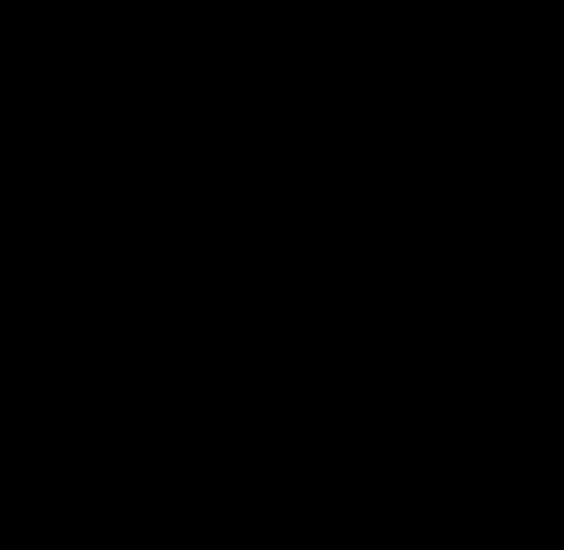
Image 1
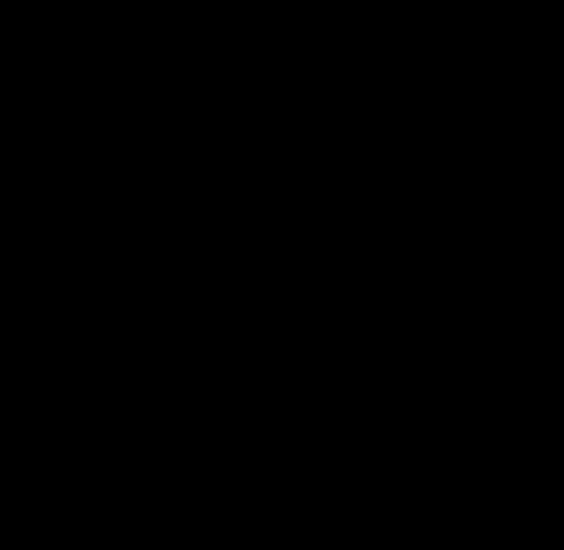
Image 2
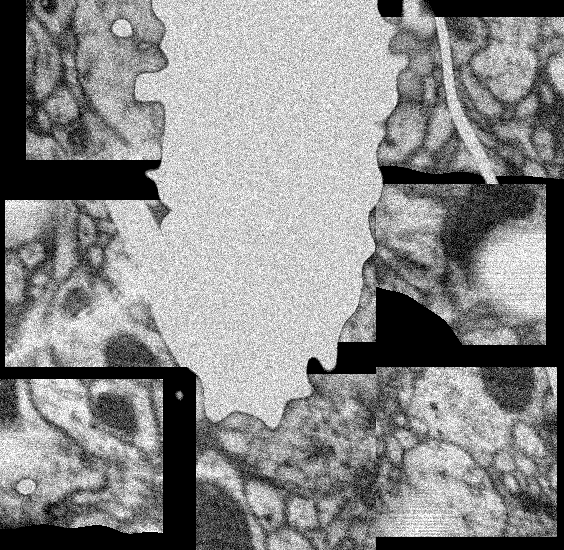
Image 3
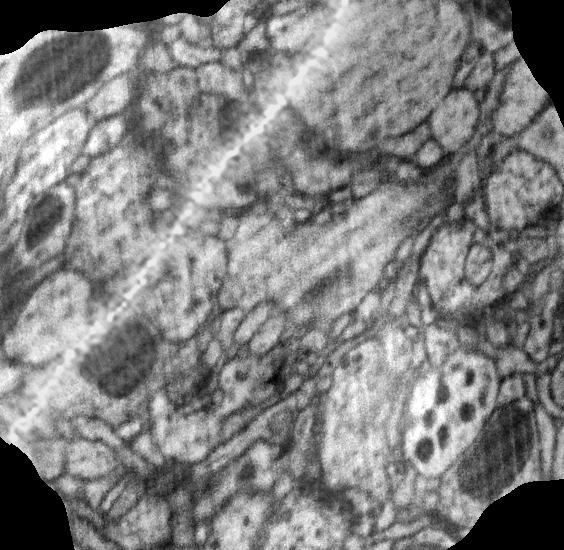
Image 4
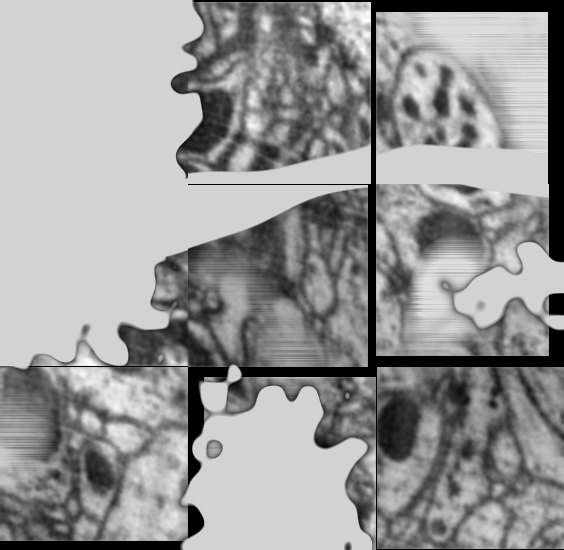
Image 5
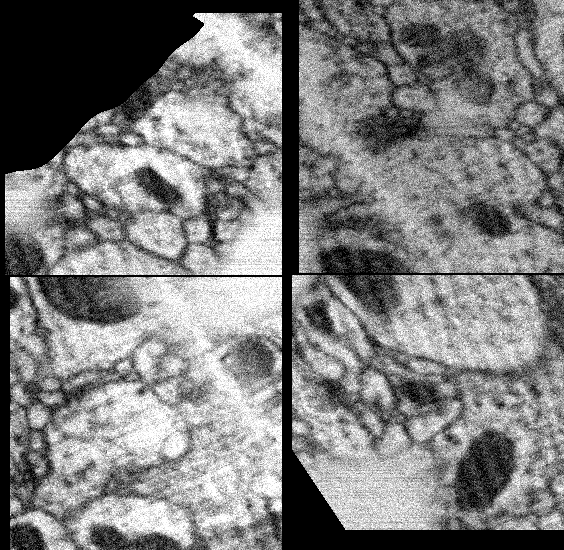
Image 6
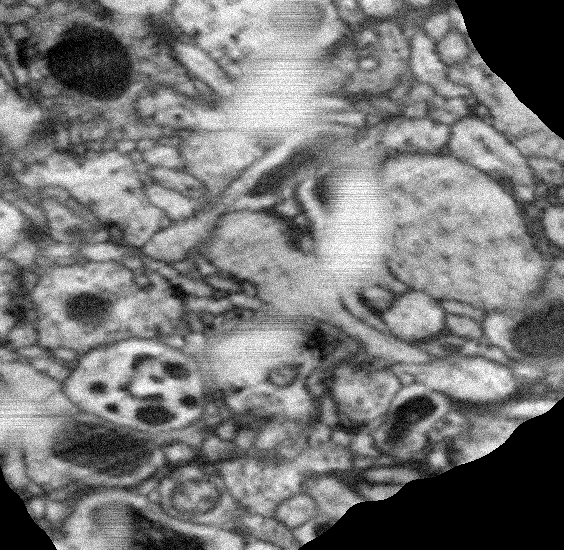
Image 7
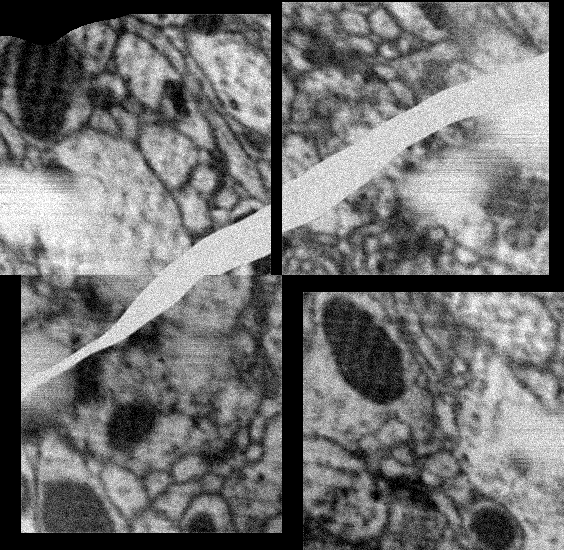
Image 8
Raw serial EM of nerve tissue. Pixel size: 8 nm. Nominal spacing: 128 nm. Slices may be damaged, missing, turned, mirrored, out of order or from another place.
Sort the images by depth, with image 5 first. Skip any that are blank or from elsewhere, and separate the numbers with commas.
5, 7, 4, 3, 8, 6

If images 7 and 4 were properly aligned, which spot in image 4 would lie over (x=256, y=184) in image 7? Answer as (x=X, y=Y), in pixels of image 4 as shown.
(x=290, y=232)

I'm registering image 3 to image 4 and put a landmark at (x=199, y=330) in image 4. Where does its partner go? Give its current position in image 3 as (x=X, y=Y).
(x=497, y=489)

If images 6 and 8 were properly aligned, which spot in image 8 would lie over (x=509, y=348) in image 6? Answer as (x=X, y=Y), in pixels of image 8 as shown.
(x=210, y=334)

